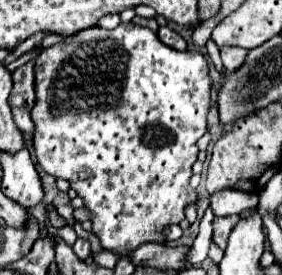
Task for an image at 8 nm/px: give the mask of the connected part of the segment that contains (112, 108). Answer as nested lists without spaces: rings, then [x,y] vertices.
[[[121,23],[113,31],[93,27],[85,29],[81,33],[75,33],[57,45],[43,49],[35,59],[35,107],[31,109],[31,119],[35,123],[35,135],[33,145],[37,153],[37,161],[43,167],[45,173],[67,179],[71,183],[71,189],[77,191],[77,195],[85,201],[83,205],[91,211],[91,223],[93,233],[97,235],[103,249],[113,249],[115,253],[127,253],[129,249],[137,249],[143,243],[167,243],[165,229],[173,223],[181,223],[185,219],[185,207],[191,203],[197,203],[197,191],[191,189],[189,177],[191,167],[197,161],[197,141],[207,131],[207,113],[211,107],[211,77],[207,59],[199,51],[175,51],[159,41],[159,37],[141,25],[135,23]]]

